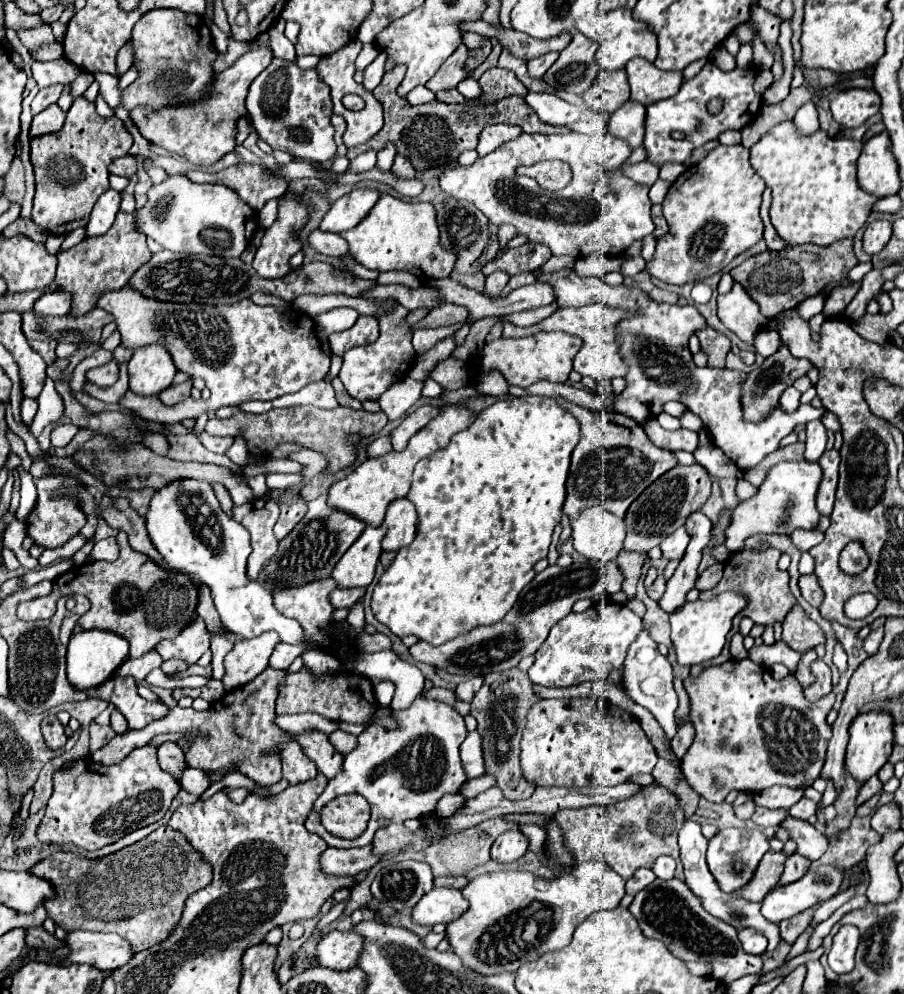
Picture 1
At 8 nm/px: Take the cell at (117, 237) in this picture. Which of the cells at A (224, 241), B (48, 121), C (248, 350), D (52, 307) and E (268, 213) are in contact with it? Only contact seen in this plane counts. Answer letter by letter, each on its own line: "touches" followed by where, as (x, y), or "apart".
A: touches (136, 228)
B: apart
C: touches (107, 291)
D: touches (72, 297)
E: apart

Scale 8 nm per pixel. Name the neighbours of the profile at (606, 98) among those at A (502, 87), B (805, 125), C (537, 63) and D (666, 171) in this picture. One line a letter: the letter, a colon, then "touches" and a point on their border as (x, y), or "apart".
A: apart
B: apart
C: apart
D: apart

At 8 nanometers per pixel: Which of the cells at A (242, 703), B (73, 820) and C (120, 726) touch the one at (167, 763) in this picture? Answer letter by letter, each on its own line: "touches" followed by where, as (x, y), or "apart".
A: touches (186, 760)
B: touches (162, 768)
C: apart

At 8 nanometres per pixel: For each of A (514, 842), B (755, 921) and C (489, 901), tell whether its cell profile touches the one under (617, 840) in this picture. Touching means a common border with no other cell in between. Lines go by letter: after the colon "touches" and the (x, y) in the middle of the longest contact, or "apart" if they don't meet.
A: apart
B: touches (677, 837)
C: touches (605, 864)

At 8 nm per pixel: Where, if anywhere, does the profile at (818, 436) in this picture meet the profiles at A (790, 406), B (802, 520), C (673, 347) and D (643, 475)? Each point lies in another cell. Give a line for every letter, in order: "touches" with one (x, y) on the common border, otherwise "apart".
A: apart
B: touches (810, 461)
C: touches (811, 421)
D: apart

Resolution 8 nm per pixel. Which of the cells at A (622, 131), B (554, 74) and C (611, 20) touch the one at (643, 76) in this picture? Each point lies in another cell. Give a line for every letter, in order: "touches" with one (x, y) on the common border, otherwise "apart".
A: touches (638, 102)
B: apart
C: touches (638, 57)

